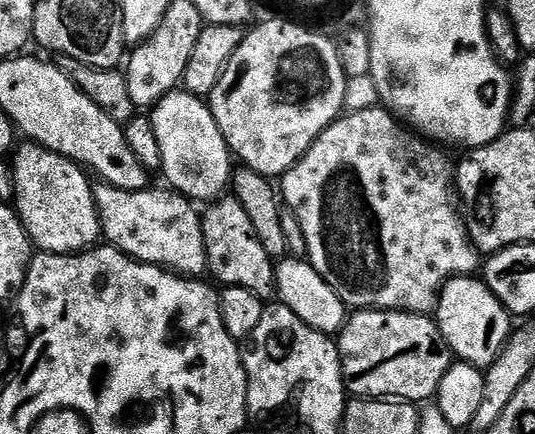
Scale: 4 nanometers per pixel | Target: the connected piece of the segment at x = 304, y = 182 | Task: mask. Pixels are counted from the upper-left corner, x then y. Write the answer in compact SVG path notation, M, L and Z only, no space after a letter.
M378 105L371 109L363 109L362 111L354 111L352 113L342 114L340 119L336 119L321 136L311 145L311 149L307 149L305 156L301 158L292 169L286 171L279 183L279 191L283 196L284 206L289 207L295 213L295 217L299 217L299 225L303 225L303 237L307 237L307 249L309 250L307 262L312 265L315 270L320 273L326 281L335 289L335 293L339 293L339 297L350 308L353 309L396 309L399 311L412 311L414 313L429 313L437 306L437 297L439 290L444 286L445 280L450 277L469 277L474 274L473 271L477 267L477 258L479 252L467 238L467 232L463 226L463 220L459 214L458 208L455 206L454 196L451 194L451 163L445 160L445 155L440 146L430 145L422 136L414 133L408 126L402 125L384 106Z

